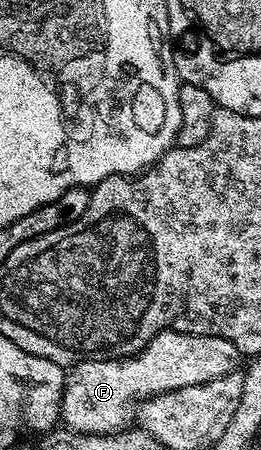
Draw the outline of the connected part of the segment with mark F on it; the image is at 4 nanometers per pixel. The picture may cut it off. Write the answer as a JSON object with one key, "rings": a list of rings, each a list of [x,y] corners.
{"rings":[[[165,328],[142,345],[142,351],[125,358],[80,360],[66,372],[62,390],[61,423],[74,432],[121,432],[129,429],[136,420],[136,406],[148,396],[158,396],[184,386],[212,382],[239,367],[240,353],[228,338],[197,336],[187,332],[174,332]]]}

